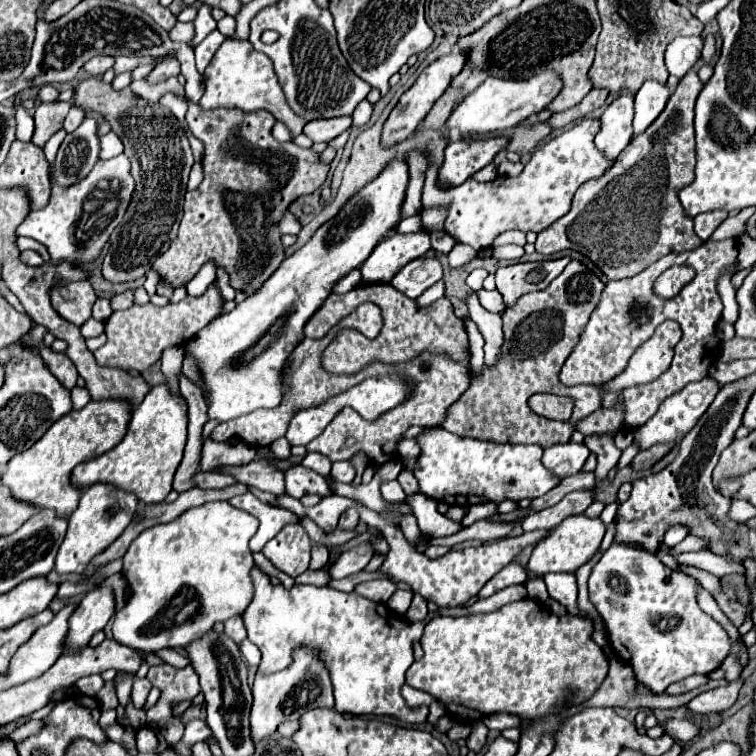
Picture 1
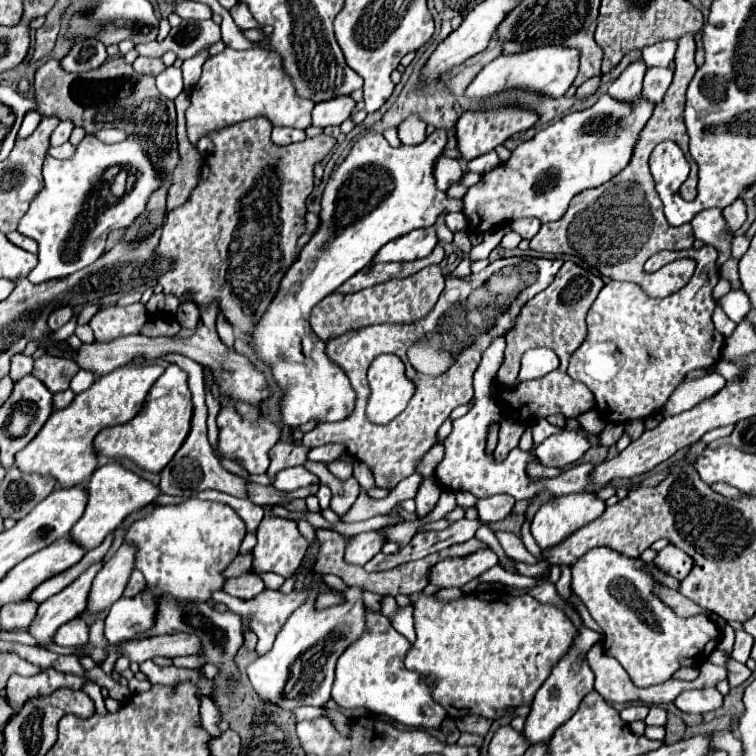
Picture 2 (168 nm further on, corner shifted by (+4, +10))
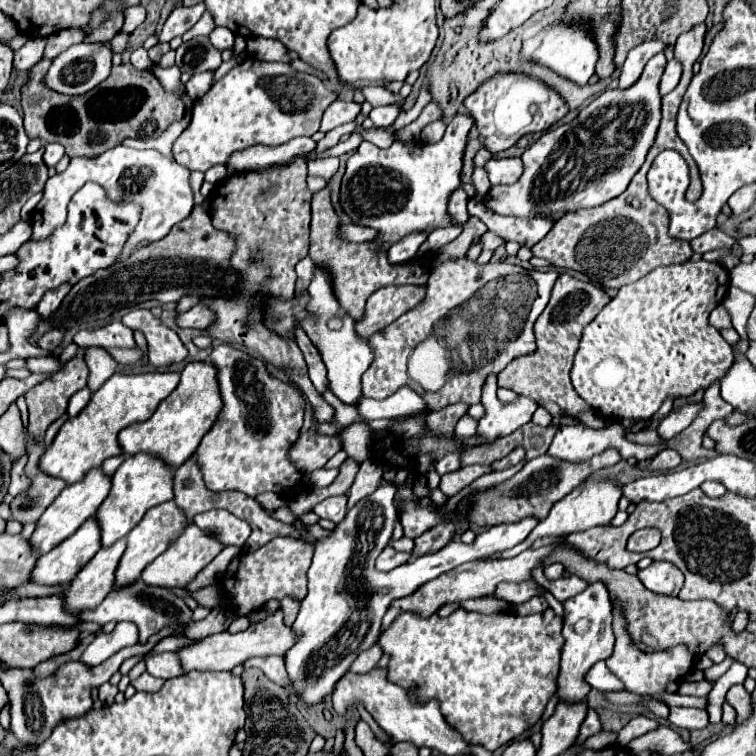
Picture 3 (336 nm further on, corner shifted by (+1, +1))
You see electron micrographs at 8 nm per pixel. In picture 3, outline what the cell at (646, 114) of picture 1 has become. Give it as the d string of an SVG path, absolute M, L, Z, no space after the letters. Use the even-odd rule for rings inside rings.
M672 58L666 66L666 72L664 72L662 82L660 82L660 94L662 96L666 96L672 88L676 88L676 84L680 82L680 74L682 74L682 64L680 64L680 60Z

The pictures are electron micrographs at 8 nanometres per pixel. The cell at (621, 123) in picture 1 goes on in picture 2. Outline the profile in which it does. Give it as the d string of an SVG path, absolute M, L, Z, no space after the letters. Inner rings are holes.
M637 61L633 65L629 65L607 89L609 97L613 97L615 101L621 101L621 103L635 105L639 95L641 95L641 77L643 77L643 73L645 73L643 63Z

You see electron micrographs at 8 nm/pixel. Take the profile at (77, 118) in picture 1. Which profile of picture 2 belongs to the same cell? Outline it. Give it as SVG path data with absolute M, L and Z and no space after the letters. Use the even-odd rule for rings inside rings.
M63 119L63 121L57 125L57 129L53 131L53 135L51 135L51 145L53 145L53 147L55 147L55 145L61 145L65 139L69 139L71 131L73 131L73 121L71 121L71 119Z

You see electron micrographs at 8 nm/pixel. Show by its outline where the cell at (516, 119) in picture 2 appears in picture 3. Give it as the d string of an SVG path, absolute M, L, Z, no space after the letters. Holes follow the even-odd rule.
M520 72L494 74L490 80L482 82L470 96L466 96L464 104L476 120L476 128L484 138L484 146L492 150L492 154L514 146L524 134L548 130L568 112L566 100L556 90L552 90L542 80Z

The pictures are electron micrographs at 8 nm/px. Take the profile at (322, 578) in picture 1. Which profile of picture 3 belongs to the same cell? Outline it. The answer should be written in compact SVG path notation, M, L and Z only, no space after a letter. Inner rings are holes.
M458 608L454 614L450 614L448 618L440 618L438 614L434 614L432 618L426 618L426 620L420 620L416 616L410 616L410 614L402 614L382 636L380 636L380 648L384 654L390 656L390 662L388 662L388 680L390 682L396 682L398 686L404 686L410 694L410 698L414 702L428 702L428 700L436 700L440 704L440 712L444 716L444 720L462 734L464 742L468 744L474 744L474 746L482 746L490 752L494 752L496 748L512 742L514 738L522 736L526 730L530 730L538 720L540 716L544 714L544 708L550 700L550 696L556 692L556 680L558 680L558 670L560 670L560 646L564 644L564 638L562 638L562 620L552 612L552 608L548 608L546 612L542 614L530 614L530 616L516 616L516 614L478 614L478 612L466 612L462 608Z

